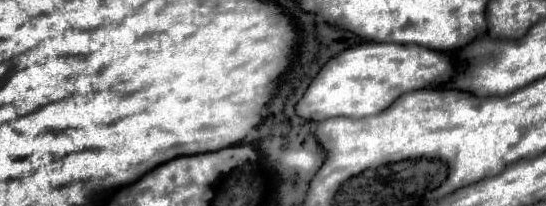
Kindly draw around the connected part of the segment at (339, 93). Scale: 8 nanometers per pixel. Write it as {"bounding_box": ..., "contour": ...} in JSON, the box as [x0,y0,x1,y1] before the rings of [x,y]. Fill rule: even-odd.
{"bounding_box":[295,43,453,121],"contour":[[[361,43],[347,47],[317,71],[303,97],[297,101],[295,111],[307,121],[325,121],[331,117],[367,117],[381,113],[381,109],[385,109],[385,105],[389,105],[389,101],[401,93],[447,81],[449,73],[453,73],[449,53],[429,53],[429,49],[413,49],[413,45]]]}

